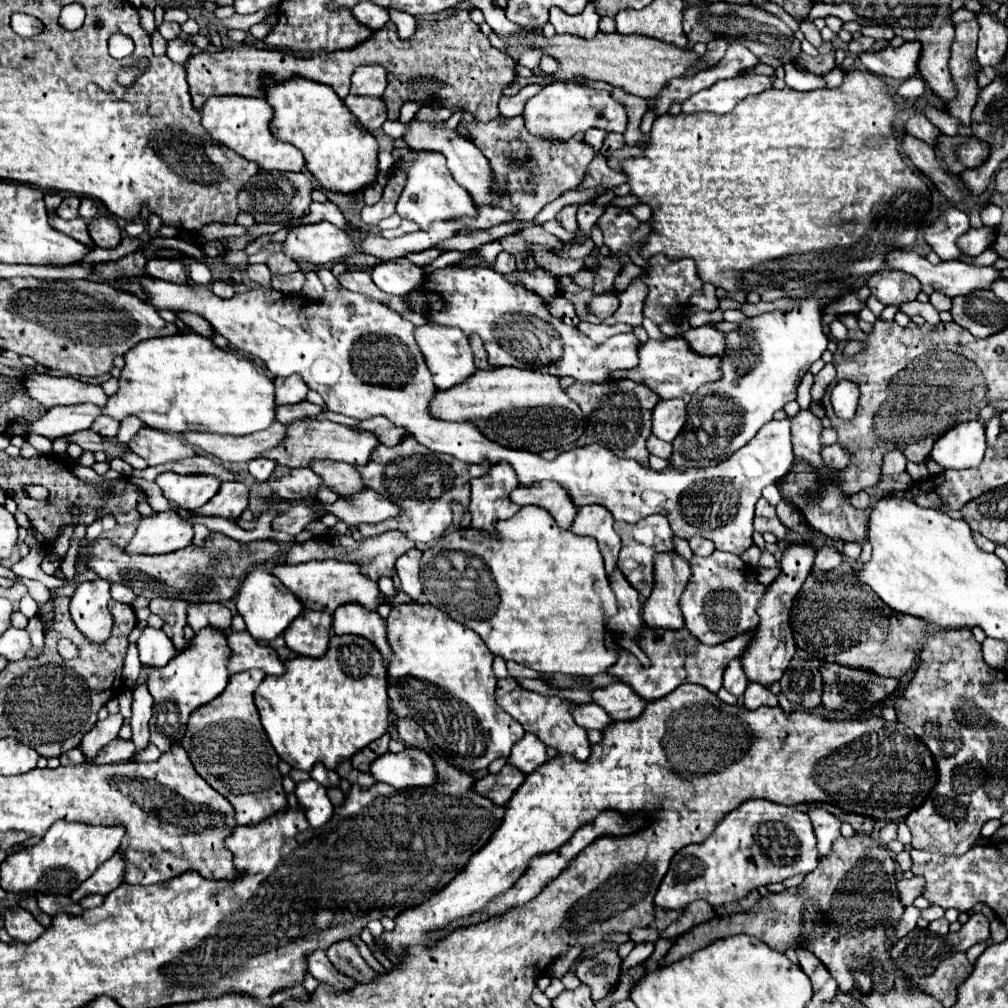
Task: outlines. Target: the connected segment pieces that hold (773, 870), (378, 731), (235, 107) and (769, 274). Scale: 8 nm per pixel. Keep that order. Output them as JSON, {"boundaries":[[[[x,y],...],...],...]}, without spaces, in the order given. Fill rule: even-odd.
{"boundaries":[[[[750,799],[728,813],[704,843],[688,845],[674,855],[654,903],[660,909],[684,909],[696,899],[706,899],[710,905],[740,901],[752,889],[780,883],[798,873],[806,875],[816,865],[818,849],[810,817],[796,807]]],[[[332,635],[328,651],[322,657],[296,657],[284,663],[286,673],[278,677],[264,677],[254,691],[254,703],[260,713],[262,727],[276,753],[296,769],[312,771],[316,761],[322,761],[328,769],[334,769],[340,759],[350,759],[388,731],[388,681],[386,665],[376,645],[356,635]]],[[[210,97],[202,107],[202,125],[212,139],[234,149],[248,161],[254,161],[266,171],[302,171],[304,157],[300,149],[276,139],[270,133],[270,119],[274,117],[266,99],[256,97]]],[[[850,71],[844,75],[844,81],[836,89],[816,89],[816,91],[794,91],[790,87],[784,89],[768,89],[760,95],[750,95],[742,99],[736,109],[728,115],[716,113],[692,113],[678,117],[662,115],[654,119],[650,145],[644,147],[644,157],[630,157],[620,163],[622,173],[628,177],[630,193],[638,197],[640,203],[652,207],[652,231],[648,233],[646,241],[640,245],[638,255],[648,259],[652,255],[666,255],[668,259],[694,259],[698,277],[704,283],[712,283],[732,295],[748,295],[748,293],[762,293],[768,289],[806,289],[814,287],[814,283],[844,279],[848,283],[858,283],[858,279],[868,277],[880,269],[884,269],[884,257],[890,249],[912,249],[918,225],[908,221],[910,213],[926,213],[930,207],[930,191],[928,185],[920,179],[920,175],[912,173],[902,157],[896,153],[898,141],[892,133],[892,121],[896,119],[898,107],[888,93],[888,85],[882,77],[876,77],[868,71]]]]}

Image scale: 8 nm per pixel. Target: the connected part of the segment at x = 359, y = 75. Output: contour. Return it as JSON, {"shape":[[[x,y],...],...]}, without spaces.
{"shape":[[[364,65],[352,73],[352,95],[368,95],[368,97],[382,97],[386,89],[386,69],[380,65]]]}

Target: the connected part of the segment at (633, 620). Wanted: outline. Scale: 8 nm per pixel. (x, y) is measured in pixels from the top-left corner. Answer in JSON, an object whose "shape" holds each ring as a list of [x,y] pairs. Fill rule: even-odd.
{"shape":[[[614,569],[612,575],[610,575],[610,587],[612,587],[616,601],[618,601],[618,613],[614,617],[608,617],[608,627],[620,627],[620,631],[624,633],[620,647],[634,653],[640,659],[640,663],[644,667],[648,667],[648,657],[638,647],[638,637],[636,637],[640,633],[640,623],[642,623],[638,593],[622,577],[622,573],[618,569]]]}

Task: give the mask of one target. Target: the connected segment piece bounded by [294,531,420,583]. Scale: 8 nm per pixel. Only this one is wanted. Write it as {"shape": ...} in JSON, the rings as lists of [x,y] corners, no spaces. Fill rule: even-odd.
{"shape":[[[386,531],[382,535],[364,539],[364,541],[354,541],[352,537],[346,535],[324,535],[324,537],[314,537],[302,543],[294,543],[294,565],[298,563],[306,563],[312,559],[340,559],[340,561],[352,561],[354,565],[360,565],[360,569],[364,569],[364,573],[368,573],[368,577],[372,577],[372,581],[378,583],[380,577],[384,575],[392,575],[394,571],[394,563],[400,555],[404,555],[408,549],[420,547],[414,541],[410,541],[404,533],[400,531]]]}

